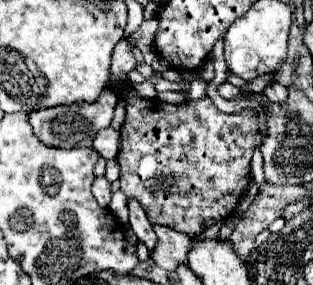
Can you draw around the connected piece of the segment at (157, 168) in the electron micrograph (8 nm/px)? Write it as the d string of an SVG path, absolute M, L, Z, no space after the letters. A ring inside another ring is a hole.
M122 39L114 47L114 57L110 65L110 83L108 89L114 89L120 99L126 103L126 121L120 129L122 147L116 157L120 165L120 189L126 197L138 199L144 207L148 219L156 225L166 225L184 235L198 235L210 225L232 215L232 189L246 189L252 181L250 177L250 159L258 135L258 111L244 109L240 113L226 115L218 111L212 99L204 96L180 105L164 103L160 99L140 97L128 81L128 73L136 69L136 59Z

